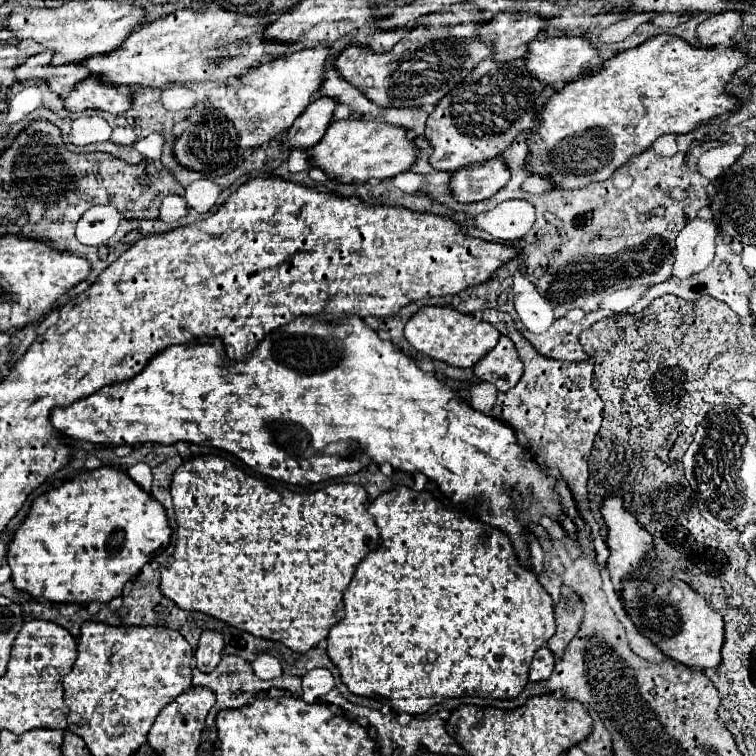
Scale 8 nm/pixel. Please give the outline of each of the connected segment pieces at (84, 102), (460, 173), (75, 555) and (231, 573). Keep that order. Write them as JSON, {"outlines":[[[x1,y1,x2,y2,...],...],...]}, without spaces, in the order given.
{"outlines":[[[89,76,73,88,63,106,69,112,103,110,117,116,131,108,131,92,127,86,107,86,95,76]],[[497,156,487,162,453,172,449,190,457,202,469,204,491,198,497,190,501,190,507,184,507,180,509,180,507,164]],[[101,466,91,472,79,474,79,478,65,482,41,494,23,522,15,532,9,546,7,564,13,572,11,580,15,588,29,592,35,598,45,598,53,604,87,604,103,602,121,596,127,582,135,580,141,568,151,560,153,552,167,548,171,540,171,526,165,508,145,490,141,490,127,472,111,466]],[[199,456,195,460,189,460,181,464,171,482,171,498,175,504,175,516,177,516,177,546,173,556,159,568,161,570,161,592,169,600,173,600,183,610,203,612,207,616,213,616,217,620,227,622,229,626,235,626,239,630,245,630,253,636,275,640,291,648,293,652,307,652,315,648,321,640,327,638,329,630,337,626,343,620,343,592,349,586,357,564,379,546,379,530,373,522,371,514,367,512,367,492,359,484,329,484,327,488,321,488,317,492,291,492,291,490,273,490,273,486,265,484,257,476,249,476,243,470,235,468,229,460,221,456]]]}

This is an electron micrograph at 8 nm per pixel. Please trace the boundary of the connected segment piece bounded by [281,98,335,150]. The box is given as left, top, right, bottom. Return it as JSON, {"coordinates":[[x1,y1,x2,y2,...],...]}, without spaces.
{"coordinates":[[317,98,313,100,303,114,293,122,287,136,281,140,285,150,293,148,313,148,327,132,331,124,331,116,335,110,335,102,331,98]]}

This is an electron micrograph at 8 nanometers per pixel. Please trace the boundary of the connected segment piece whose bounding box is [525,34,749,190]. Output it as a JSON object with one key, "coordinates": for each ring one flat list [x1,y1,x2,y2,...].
{"coordinates":[[659,34,637,48,619,52,605,60,599,72,563,86,547,100,539,114,539,126,527,134,529,160,525,160,525,168,531,174,545,176,563,190,577,190,591,182,603,182,625,166,631,156,647,150,659,136,687,134,711,118,731,112,739,102,725,92,725,84,731,80,733,72,747,62,747,54,737,48,727,48,725,52,717,48,695,48,667,34]]}

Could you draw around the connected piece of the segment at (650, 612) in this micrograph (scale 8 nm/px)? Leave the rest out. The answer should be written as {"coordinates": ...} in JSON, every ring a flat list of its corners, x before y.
{"coordinates":[[647,578,623,582,623,606,637,630,657,644,669,658,701,670,717,668,721,664,721,646,725,640,723,618,685,582,665,580,657,584]]}

